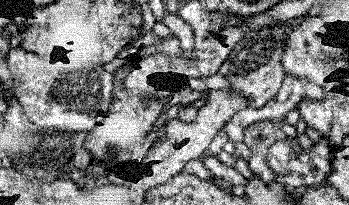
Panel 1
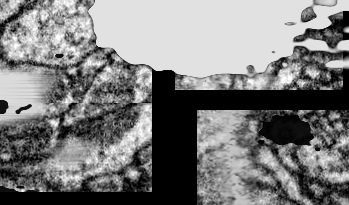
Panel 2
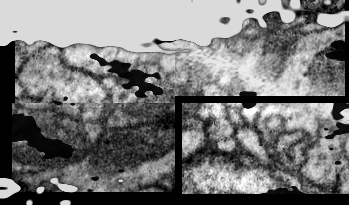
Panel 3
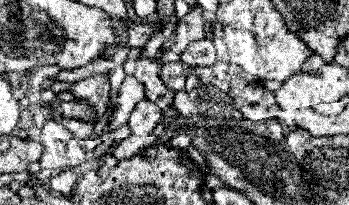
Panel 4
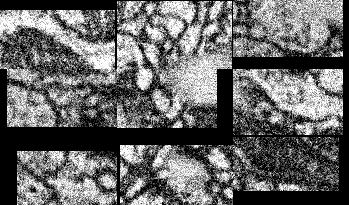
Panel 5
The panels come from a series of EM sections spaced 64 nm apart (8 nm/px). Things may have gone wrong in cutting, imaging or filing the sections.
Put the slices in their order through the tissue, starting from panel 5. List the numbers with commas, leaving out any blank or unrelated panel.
5, 4, 3, 2, 1

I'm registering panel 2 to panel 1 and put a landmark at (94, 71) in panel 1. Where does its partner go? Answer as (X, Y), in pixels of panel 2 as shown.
(63, 73)

